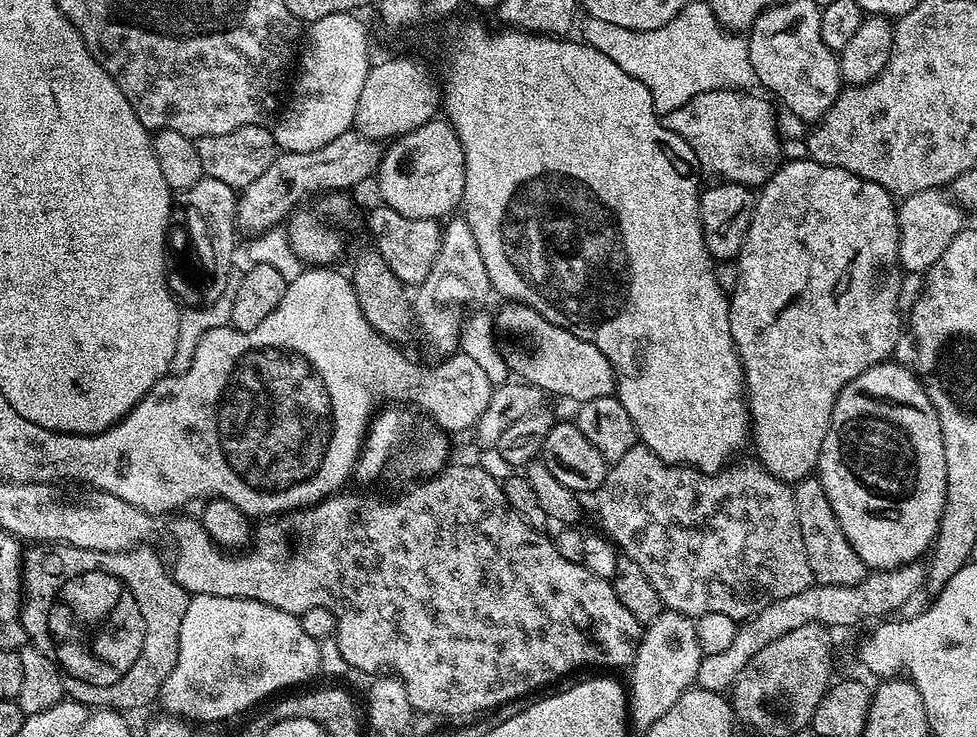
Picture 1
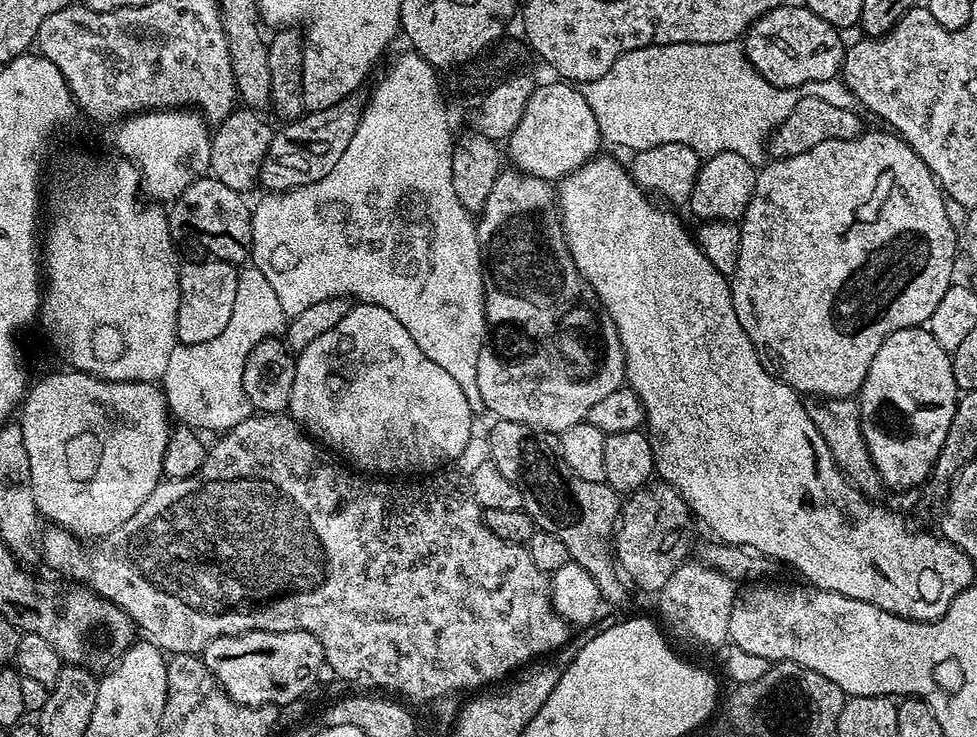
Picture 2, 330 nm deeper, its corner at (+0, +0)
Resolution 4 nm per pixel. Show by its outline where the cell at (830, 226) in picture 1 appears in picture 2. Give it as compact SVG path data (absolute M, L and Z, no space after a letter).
M865 131L852 140L818 142L818 146L813 146L802 154L765 163L757 171L754 194L738 224L738 266L730 277L732 301L738 314L738 322L742 322L742 330L746 330L757 352L764 354L768 351L776 359L775 371L779 379L801 394L809 392L807 395L812 398L855 397L864 384L870 362L874 362L874 354L878 354L882 342L886 342L890 334L903 328L927 325L930 314L934 314L938 302L942 302L942 294L946 294L946 290L954 283L952 267L956 264L958 228L957 225L956 228L952 225L952 220L948 217L949 205L946 197L937 184L936 177L932 175L926 162L918 158L916 151L891 131L883 131Z

